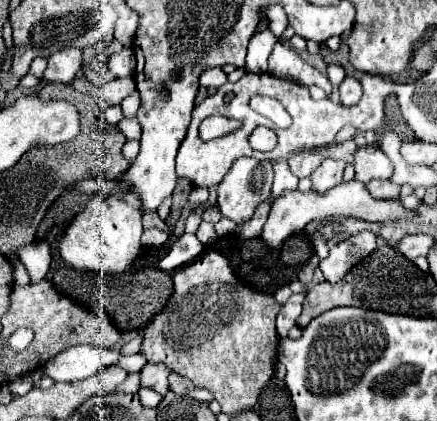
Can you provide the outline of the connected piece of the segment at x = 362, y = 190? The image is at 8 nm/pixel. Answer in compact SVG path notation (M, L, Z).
M348 182L348 184L338 184L336 188L328 190L326 194L318 196L314 192L284 192L278 200L274 200L268 220L262 228L260 240L268 248L280 248L282 242L294 234L300 234L304 226L312 220L324 220L324 218L358 218L364 222L404 222L404 220L416 220L418 212L408 210L402 206L400 200L376 200L370 196L366 186L362 182Z

